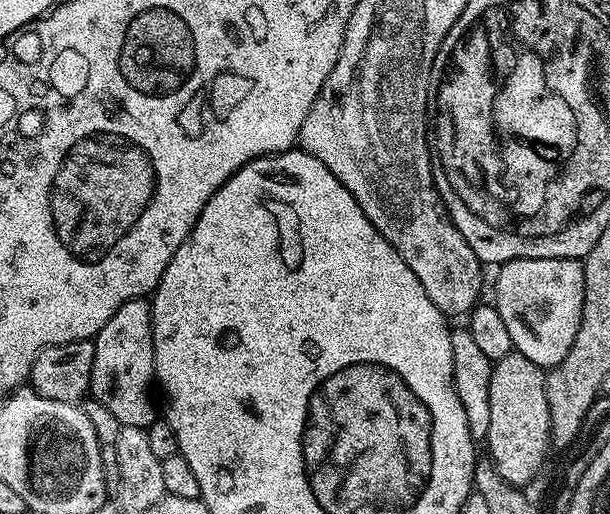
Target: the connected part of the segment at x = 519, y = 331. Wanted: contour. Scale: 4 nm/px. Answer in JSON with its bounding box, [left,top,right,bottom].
[495,258,585,368]

